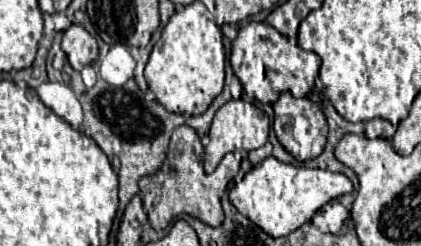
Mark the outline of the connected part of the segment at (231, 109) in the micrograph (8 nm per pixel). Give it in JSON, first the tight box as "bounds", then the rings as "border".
{"bounds":[204,100,270,174],"border":[[[230,100],[230,102],[226,102],[224,106],[218,108],[218,112],[216,112],[216,116],[212,120],[212,128],[208,132],[210,144],[206,146],[206,154],[204,154],[204,172],[212,174],[214,168],[218,166],[218,162],[228,152],[240,149],[249,152],[264,146],[266,140],[268,140],[268,132],[270,132],[270,120],[258,106],[248,104],[244,100]]]}

